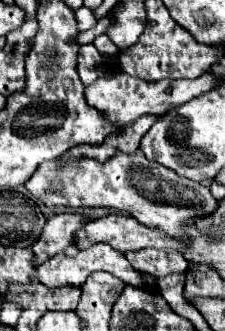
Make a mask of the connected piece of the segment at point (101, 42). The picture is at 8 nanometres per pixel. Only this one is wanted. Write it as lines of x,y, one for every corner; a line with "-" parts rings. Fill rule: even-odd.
106,34
96,37
93,44
104,57
112,58
119,53
117,46
108,38
108,36
106,36

